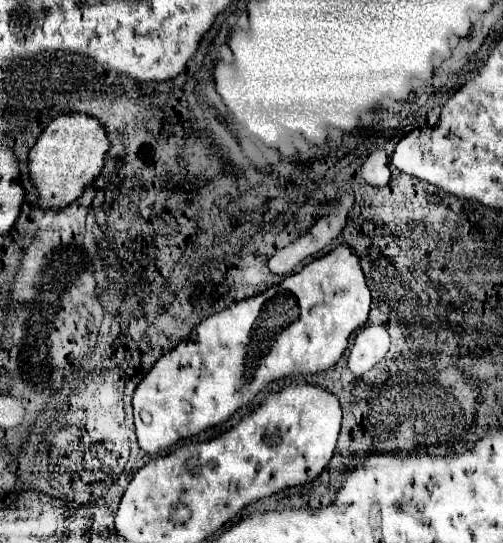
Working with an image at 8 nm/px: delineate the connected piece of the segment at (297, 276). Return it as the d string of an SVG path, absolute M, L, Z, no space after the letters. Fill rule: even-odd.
M341 244L327 256L313 260L303 270L291 274L263 294L235 302L225 310L205 318L193 330L191 338L179 342L175 350L155 362L133 394L135 430L141 450L155 454L181 438L199 434L201 430L225 422L241 406L249 404L269 382L291 374L315 374L327 370L345 352L351 332L367 322L369 304L371 292L359 266L359 256L349 246ZM141 410L151 414L149 424L143 424L139 416Z

